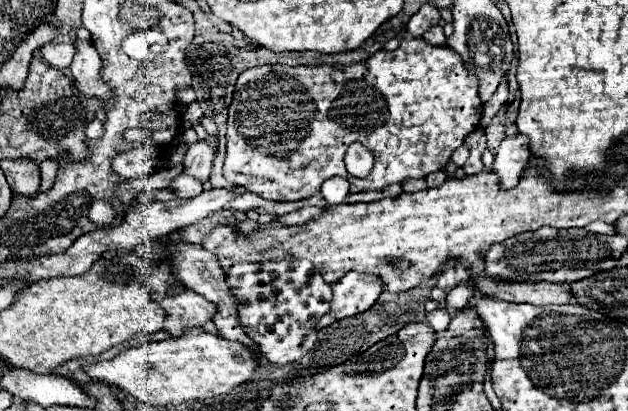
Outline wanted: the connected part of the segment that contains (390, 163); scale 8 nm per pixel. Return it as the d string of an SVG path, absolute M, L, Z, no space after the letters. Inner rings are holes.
M410 34L402 38L396 50L380 50L368 60L350 66L256 66L240 74L228 108L224 178L266 200L310 198L332 176L346 178L350 192L380 192L394 182L420 180L442 170L452 152L478 128L480 118L478 82L464 68L460 56L448 46L430 46ZM352 142L360 142L374 154L374 168L366 178L352 176L344 166L344 154Z

